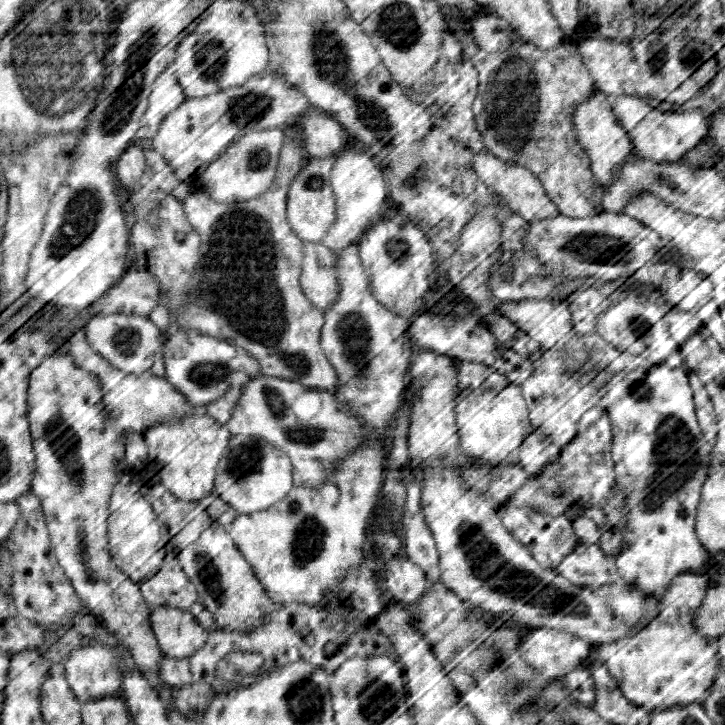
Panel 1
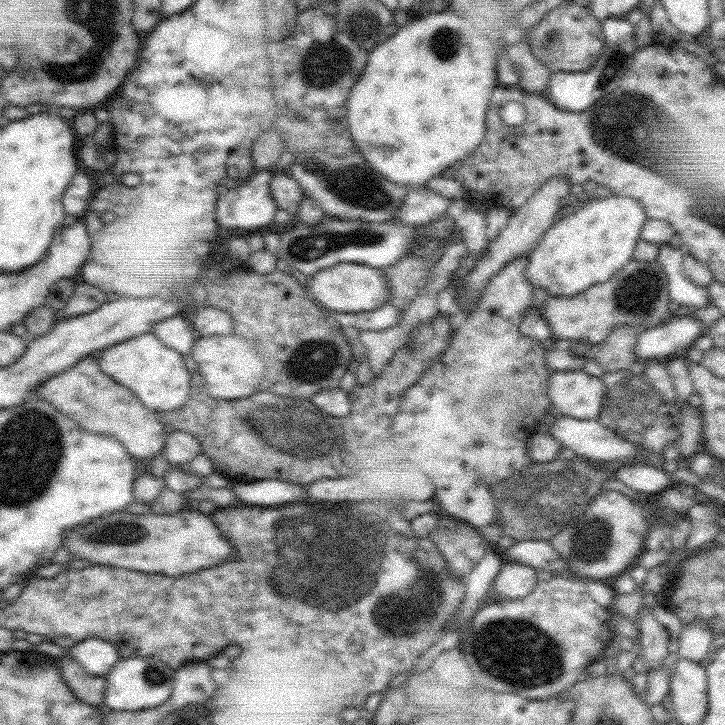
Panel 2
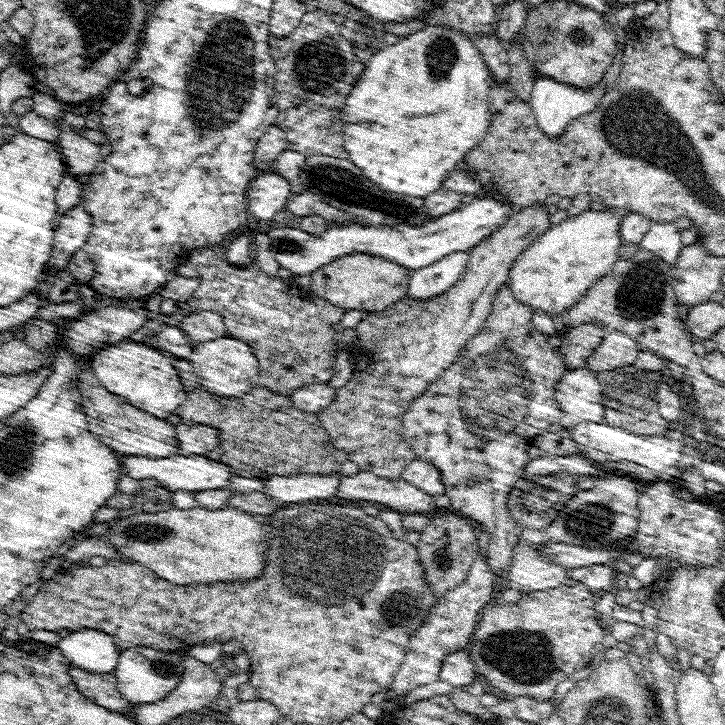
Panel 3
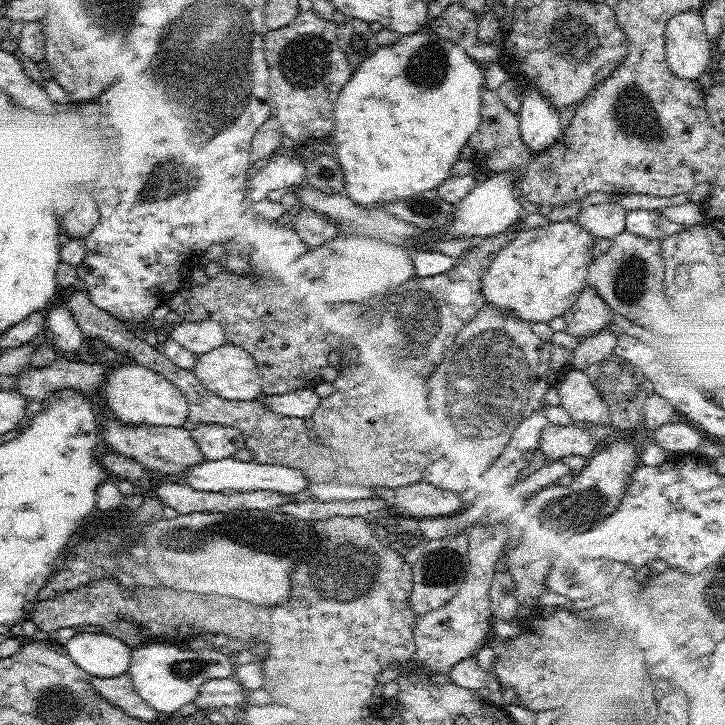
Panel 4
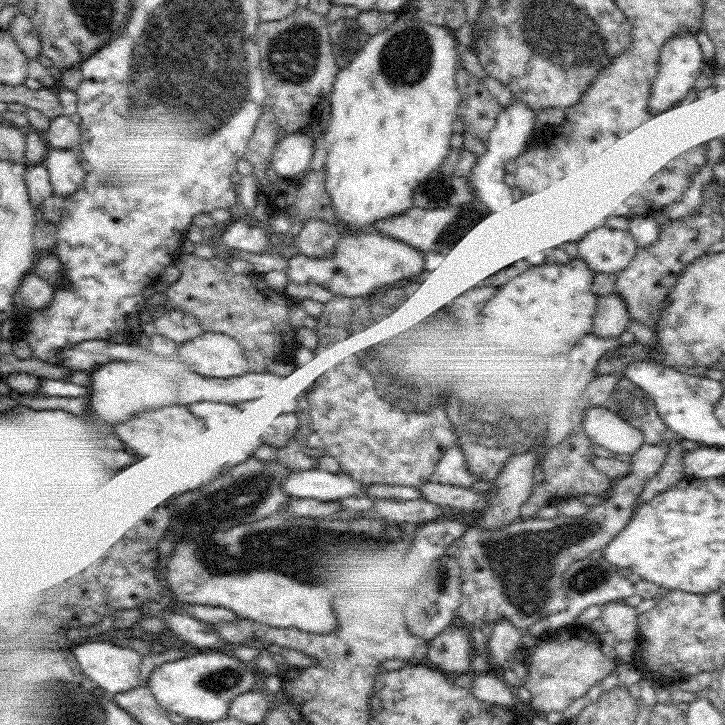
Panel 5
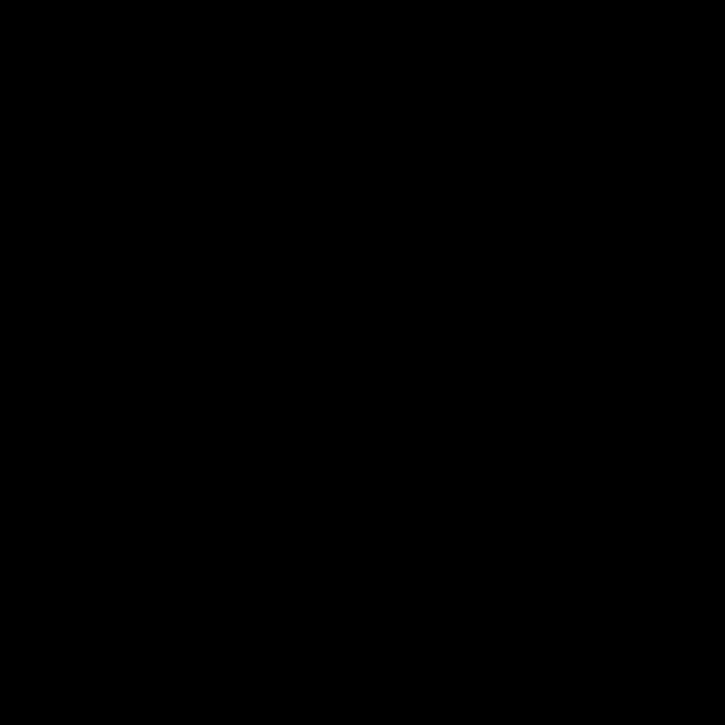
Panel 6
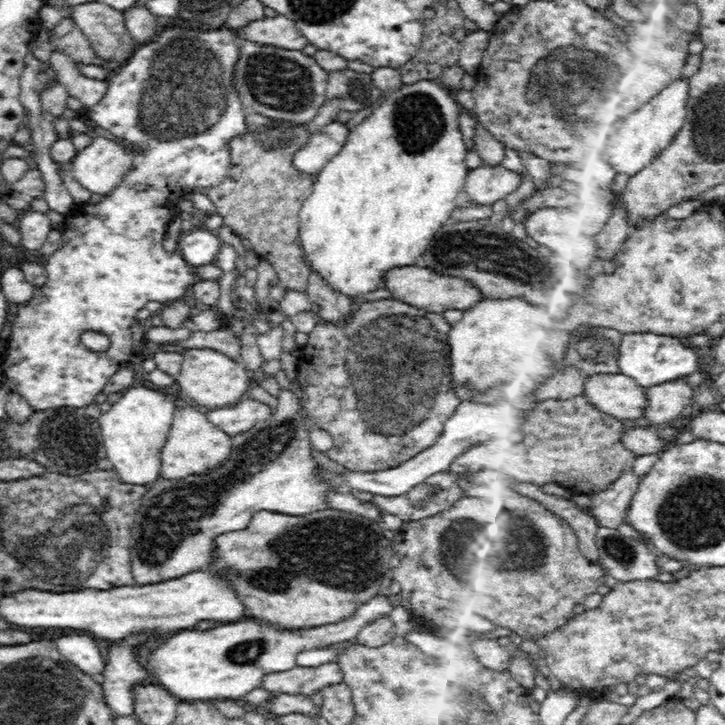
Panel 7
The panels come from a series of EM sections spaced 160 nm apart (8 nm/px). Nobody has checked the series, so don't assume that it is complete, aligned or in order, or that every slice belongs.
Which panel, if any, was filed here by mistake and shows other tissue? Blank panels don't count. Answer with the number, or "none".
1

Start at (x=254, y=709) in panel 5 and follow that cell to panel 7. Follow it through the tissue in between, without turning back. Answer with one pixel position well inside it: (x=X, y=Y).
(x=306, y=681)

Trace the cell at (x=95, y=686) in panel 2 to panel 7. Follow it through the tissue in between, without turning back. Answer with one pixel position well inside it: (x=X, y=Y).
(x=155, y=708)

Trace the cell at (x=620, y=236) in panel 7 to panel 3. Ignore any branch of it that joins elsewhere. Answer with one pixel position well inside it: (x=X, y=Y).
(x=581, y=341)

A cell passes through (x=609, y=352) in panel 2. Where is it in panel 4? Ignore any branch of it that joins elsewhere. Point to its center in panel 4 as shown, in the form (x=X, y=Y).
(x=599, y=346)

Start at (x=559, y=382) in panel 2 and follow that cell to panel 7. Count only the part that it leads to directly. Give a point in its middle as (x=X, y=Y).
(x=615, y=394)

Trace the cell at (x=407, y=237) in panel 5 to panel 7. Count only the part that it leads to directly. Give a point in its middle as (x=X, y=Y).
(x=503, y=267)

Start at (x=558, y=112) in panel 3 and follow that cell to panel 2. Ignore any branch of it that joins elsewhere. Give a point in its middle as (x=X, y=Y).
(x=575, y=92)

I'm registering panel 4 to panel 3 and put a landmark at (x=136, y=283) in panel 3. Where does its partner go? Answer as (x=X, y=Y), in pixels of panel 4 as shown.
(x=143, y=290)

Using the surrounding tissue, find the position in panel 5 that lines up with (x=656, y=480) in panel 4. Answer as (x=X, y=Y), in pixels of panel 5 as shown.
(x=674, y=505)

